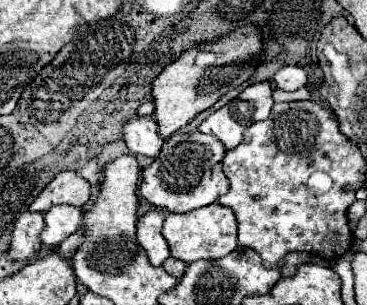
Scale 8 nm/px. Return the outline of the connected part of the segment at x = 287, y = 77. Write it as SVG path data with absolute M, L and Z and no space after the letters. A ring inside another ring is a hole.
M284 67L280 69L276 75L274 75L274 83L278 89L284 89L284 91L296 91L300 87L304 87L308 81L306 77L306 71L302 67Z

